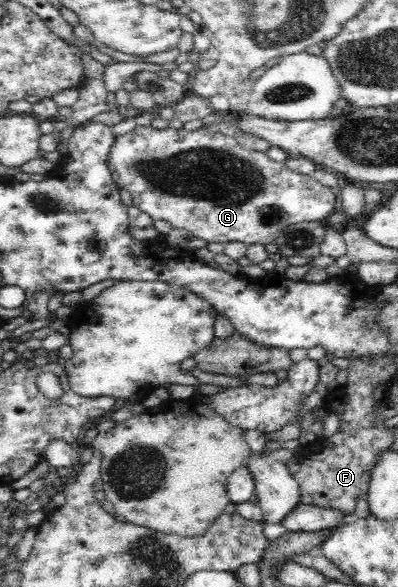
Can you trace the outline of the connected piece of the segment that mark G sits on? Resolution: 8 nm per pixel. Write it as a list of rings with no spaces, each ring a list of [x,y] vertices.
[[[208,125],[195,131],[184,128],[156,129],[136,126],[124,134],[119,132],[109,153],[110,167],[118,173],[117,186],[130,192],[132,203],[152,220],[164,220],[173,228],[186,229],[208,244],[241,242],[252,244],[274,243],[288,225],[304,221],[324,222],[339,206],[338,193],[316,181],[313,176],[302,175],[284,162],[274,161],[263,151],[242,147],[234,137],[212,132]]]

